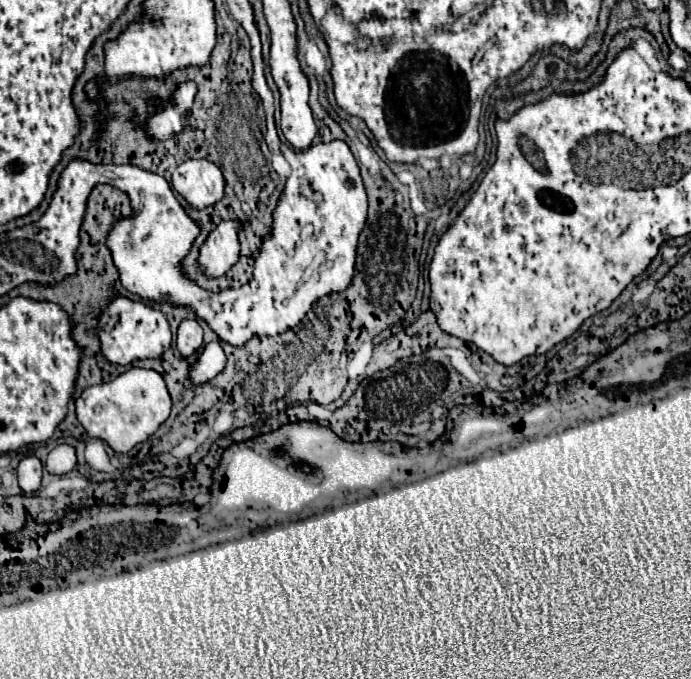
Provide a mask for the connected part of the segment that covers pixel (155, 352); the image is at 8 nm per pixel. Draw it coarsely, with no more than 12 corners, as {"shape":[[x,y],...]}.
{"shape":[[116,297],[98,337],[110,363],[160,357],[172,341],[162,311]]}

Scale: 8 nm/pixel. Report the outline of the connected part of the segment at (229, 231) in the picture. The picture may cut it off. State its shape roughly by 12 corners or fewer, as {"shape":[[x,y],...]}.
{"shape":[[218,223],[198,251],[208,277],[222,277],[240,257],[240,225]]}

